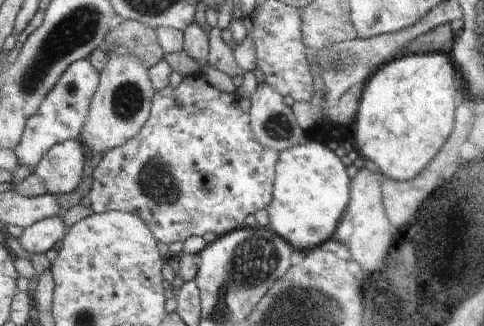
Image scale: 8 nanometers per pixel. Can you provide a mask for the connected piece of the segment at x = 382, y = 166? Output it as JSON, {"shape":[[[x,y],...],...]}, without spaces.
{"shape":[[[405,54],[389,62],[364,85],[354,126],[361,159],[369,159],[383,176],[397,182],[417,178],[448,143],[455,128],[457,68],[451,54]]]}

